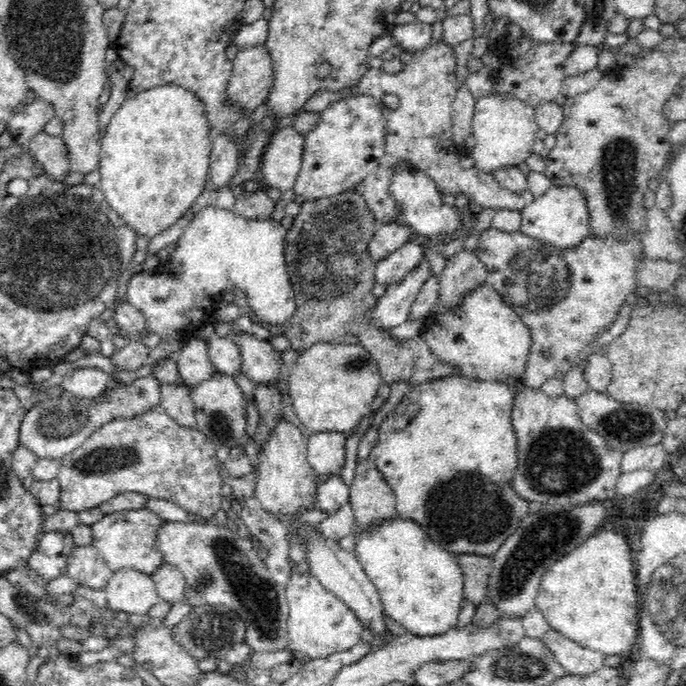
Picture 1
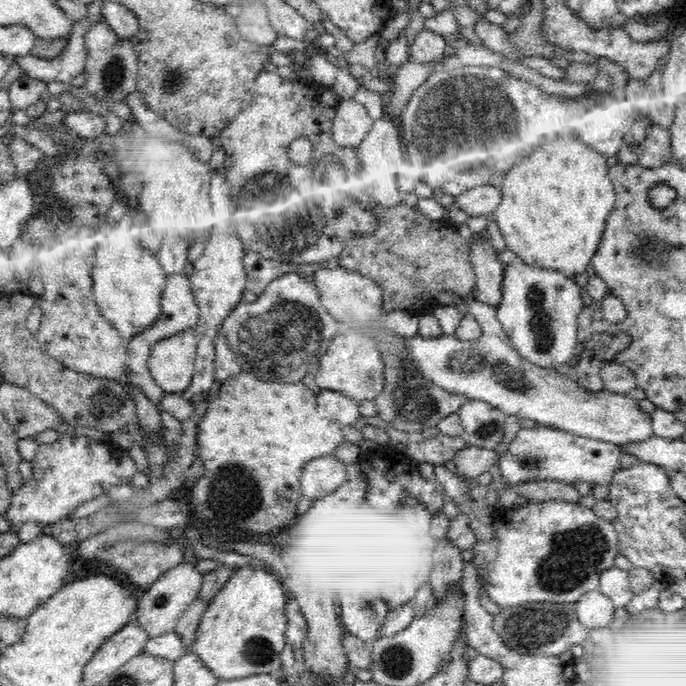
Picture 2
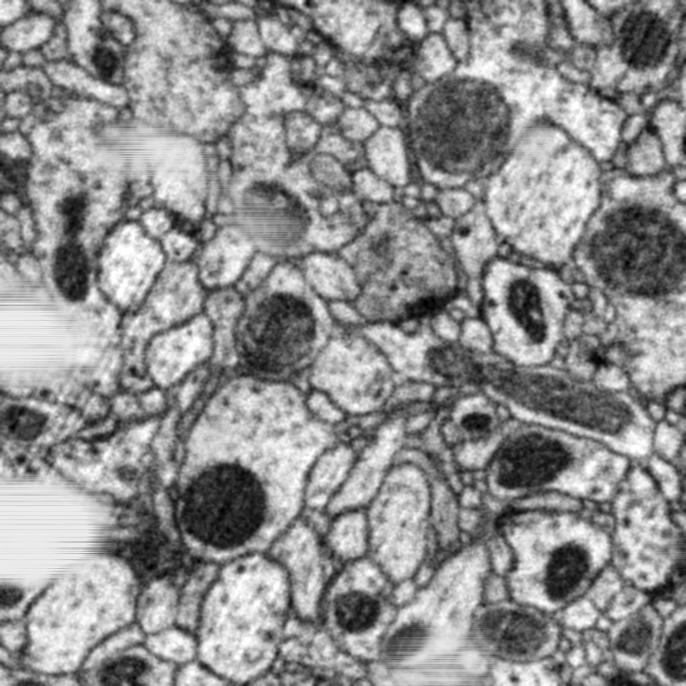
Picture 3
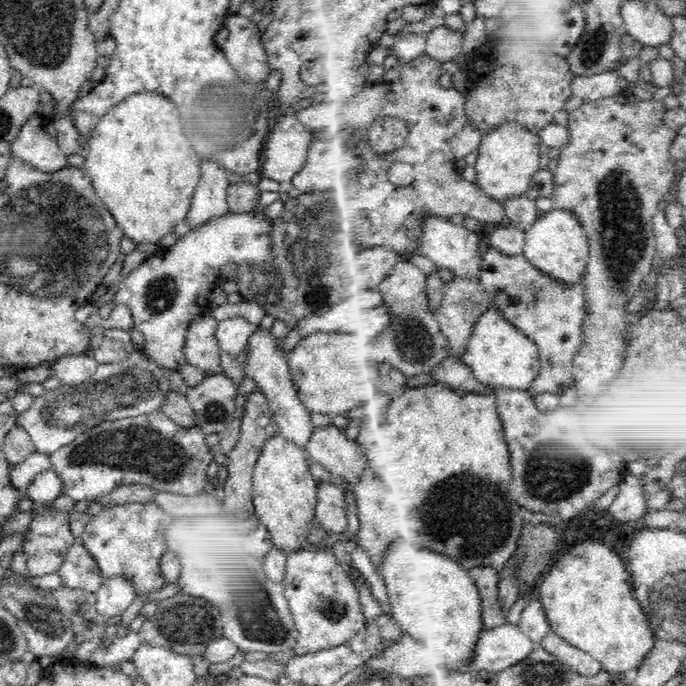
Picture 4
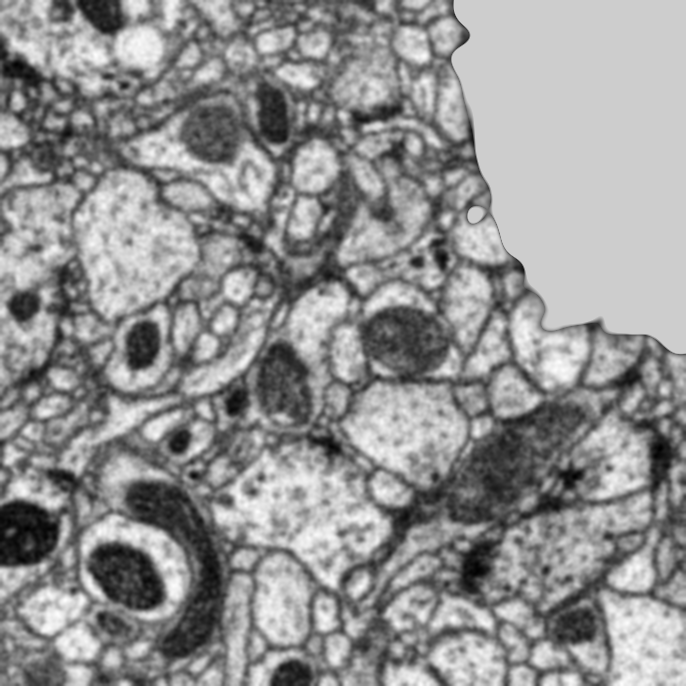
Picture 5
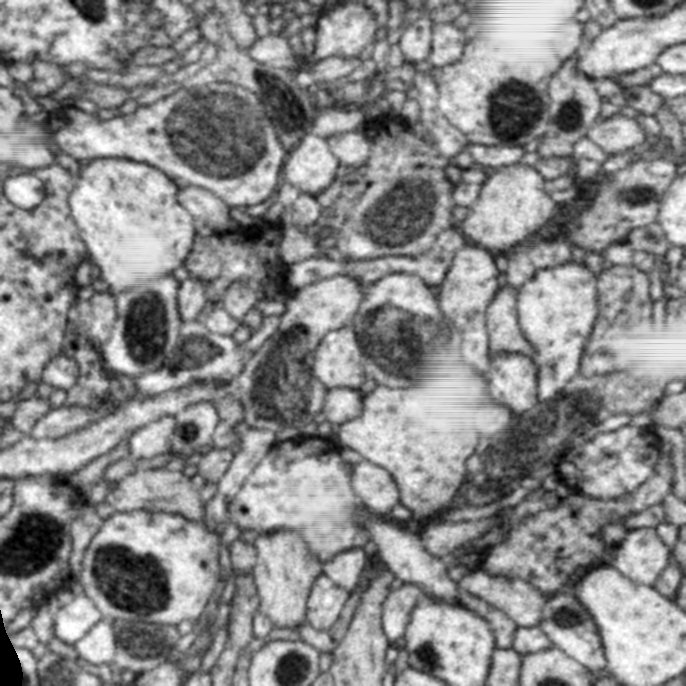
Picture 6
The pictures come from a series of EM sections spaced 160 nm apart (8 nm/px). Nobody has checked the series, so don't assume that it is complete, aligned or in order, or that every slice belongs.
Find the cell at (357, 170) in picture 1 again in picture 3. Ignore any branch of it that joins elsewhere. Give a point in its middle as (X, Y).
(365, 185)

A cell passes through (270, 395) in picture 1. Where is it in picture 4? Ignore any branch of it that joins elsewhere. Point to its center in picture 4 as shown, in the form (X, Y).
(257, 426)

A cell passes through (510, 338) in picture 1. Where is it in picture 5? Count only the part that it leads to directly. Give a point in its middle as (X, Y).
(509, 397)

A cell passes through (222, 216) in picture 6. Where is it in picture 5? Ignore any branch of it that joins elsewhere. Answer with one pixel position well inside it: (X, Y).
(183, 194)

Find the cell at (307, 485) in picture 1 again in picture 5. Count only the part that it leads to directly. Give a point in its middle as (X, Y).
(280, 606)

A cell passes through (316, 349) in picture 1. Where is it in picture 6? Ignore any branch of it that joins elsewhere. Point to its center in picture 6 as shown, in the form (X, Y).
(339, 363)

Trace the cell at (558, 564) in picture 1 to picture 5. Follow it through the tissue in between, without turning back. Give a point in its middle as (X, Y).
(655, 649)

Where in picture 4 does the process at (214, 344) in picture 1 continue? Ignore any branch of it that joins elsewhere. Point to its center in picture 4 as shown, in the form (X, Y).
(232, 334)

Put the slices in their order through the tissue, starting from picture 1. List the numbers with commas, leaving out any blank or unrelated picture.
1, 4, 3, 2, 6, 5

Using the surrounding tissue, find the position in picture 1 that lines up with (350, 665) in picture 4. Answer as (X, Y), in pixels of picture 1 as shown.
(349, 670)

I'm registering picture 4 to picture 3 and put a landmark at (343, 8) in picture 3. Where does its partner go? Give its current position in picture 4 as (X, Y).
(342, 15)

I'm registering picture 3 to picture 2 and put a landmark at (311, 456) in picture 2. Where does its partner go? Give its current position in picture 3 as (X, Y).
(309, 461)

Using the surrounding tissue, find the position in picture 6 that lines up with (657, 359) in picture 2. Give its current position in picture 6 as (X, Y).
(29, 353)

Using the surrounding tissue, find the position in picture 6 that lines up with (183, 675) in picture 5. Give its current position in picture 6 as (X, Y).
(192, 683)

